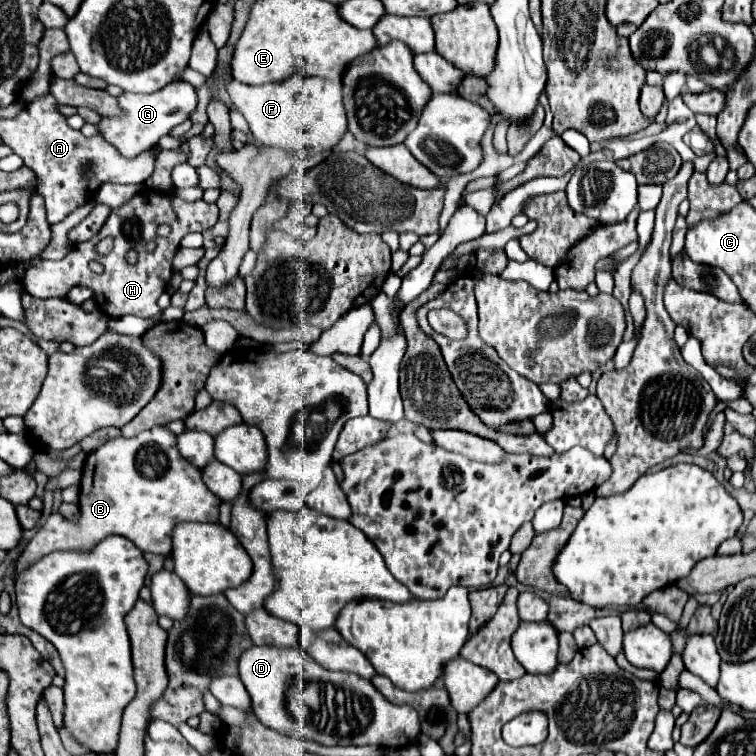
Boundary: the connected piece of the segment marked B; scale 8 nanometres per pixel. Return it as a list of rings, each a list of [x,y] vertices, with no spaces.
[[[156,426],[156,428],[140,432],[134,438],[120,436],[120,438],[108,440],[104,446],[100,446],[98,450],[94,450],[86,456],[86,462],[82,468],[78,506],[80,506],[78,522],[70,522],[70,520],[62,518],[58,512],[46,520],[46,524],[36,532],[36,536],[30,540],[30,544],[22,552],[16,572],[22,572],[24,568],[28,568],[28,564],[34,564],[36,560],[40,560],[40,556],[46,556],[54,550],[90,552],[102,538],[106,538],[110,534],[128,538],[142,552],[166,556],[172,550],[174,524],[178,524],[178,522],[218,522],[220,500],[202,482],[202,472],[180,456],[180,452],[176,448],[176,434],[172,434],[164,426]]]

